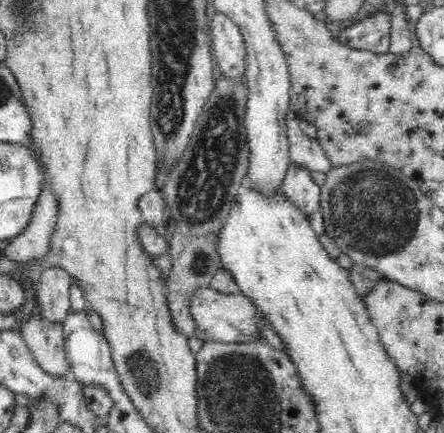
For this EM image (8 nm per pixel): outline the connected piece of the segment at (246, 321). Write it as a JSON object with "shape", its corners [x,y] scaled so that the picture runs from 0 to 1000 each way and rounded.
{"shape":[[[471,663],[439,672],[428,700],[430,730],[444,758],[459,764],[466,785],[500,792],[556,792],[561,785],[588,781],[583,764],[606,755],[601,739],[583,725],[574,702],[543,677],[511,681],[482,672]]]}

